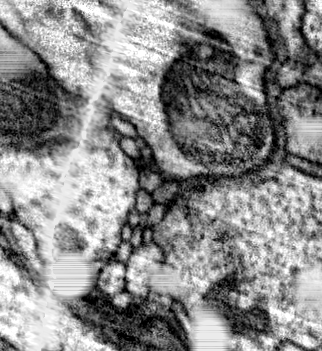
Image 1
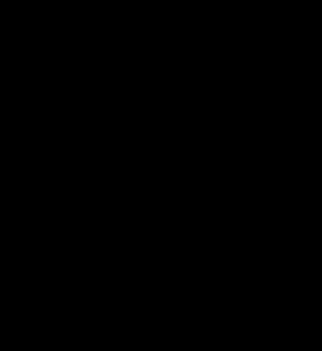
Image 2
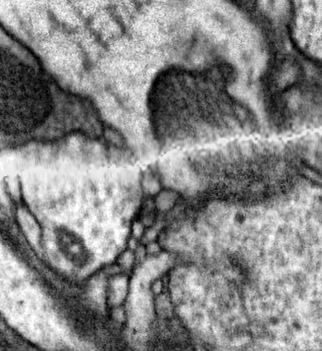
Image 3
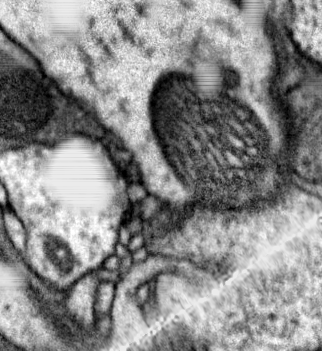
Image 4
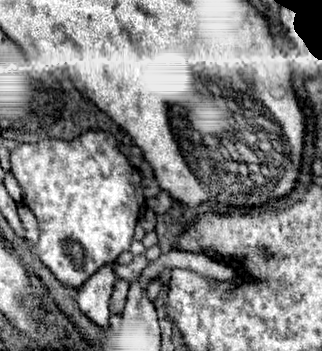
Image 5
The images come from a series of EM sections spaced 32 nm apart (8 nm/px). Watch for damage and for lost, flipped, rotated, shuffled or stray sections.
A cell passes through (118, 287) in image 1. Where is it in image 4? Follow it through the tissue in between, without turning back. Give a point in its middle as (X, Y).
(105, 291)

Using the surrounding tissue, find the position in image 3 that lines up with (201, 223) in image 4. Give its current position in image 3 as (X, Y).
(214, 218)

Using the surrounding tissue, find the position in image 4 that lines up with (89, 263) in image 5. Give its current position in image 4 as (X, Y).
(74, 267)

